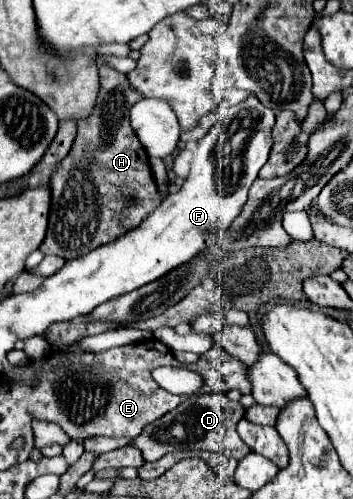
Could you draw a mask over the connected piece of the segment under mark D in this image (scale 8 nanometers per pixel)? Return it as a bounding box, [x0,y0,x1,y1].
[130,394,250,462]

